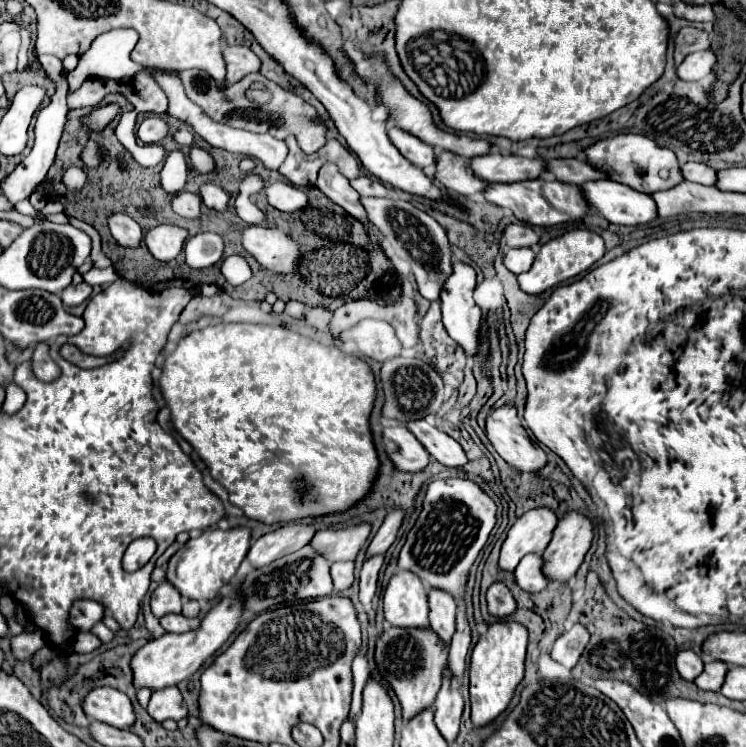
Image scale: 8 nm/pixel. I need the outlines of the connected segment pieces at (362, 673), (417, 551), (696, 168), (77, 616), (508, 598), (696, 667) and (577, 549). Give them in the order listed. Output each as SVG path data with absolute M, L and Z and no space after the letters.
M357 654L352 662L353 673L353 702L347 720L355 720L361 712L361 690L370 677L371 665L365 655Z
M447 478L429 484L425 494L425 506L407 534L407 542L399 554L399 570L409 570L421 578L425 588L437 588L451 594L457 604L457 632L449 646L449 668L457 678L463 678L465 658L471 644L471 628L465 616L465 588L469 580L469 570L485 546L493 526L495 526L495 502L471 480L467 478Z
M685 162L681 166L681 174L689 182L699 182L699 184L705 184L705 186L715 184L715 170L709 168L707 164L703 164L703 162Z
M75 600L69 620L79 632L89 632L105 616L105 606L95 600Z
M493 582L487 590L487 606L489 614L497 618L507 618L515 612L515 598L503 582Z
M681 650L675 658L677 662L677 672L681 674L681 678L685 680L695 680L701 672L703 672L703 660L699 654L691 652L691 650Z
M567 512L549 542L549 546L543 552L543 572L553 580L553 582L569 582L569 578L575 576L579 570L587 550L591 548L593 540L593 524L587 516L581 512Z

